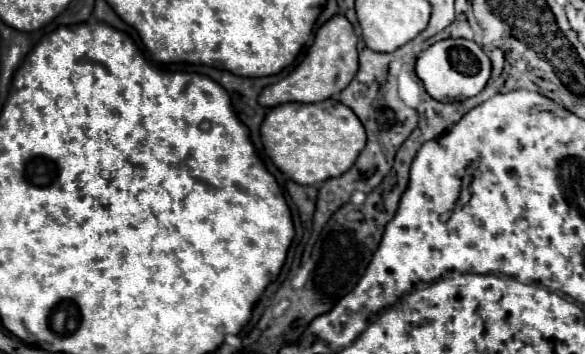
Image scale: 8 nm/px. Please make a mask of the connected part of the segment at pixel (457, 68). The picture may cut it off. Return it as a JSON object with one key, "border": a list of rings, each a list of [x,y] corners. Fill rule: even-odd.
{"border":[[[444,39],[430,45],[416,59],[416,75],[424,83],[426,93],[440,103],[464,101],[478,95],[490,79],[490,59],[488,55],[468,39]]]}

